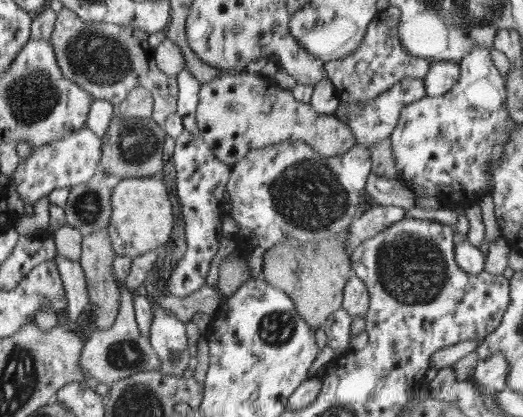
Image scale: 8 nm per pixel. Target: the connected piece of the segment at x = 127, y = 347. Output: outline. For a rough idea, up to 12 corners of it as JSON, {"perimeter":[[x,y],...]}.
{"perimeter":[[116,256],[121,291],[110,329],[91,333],[80,367],[111,385],[161,368],[136,321],[132,259]]}

